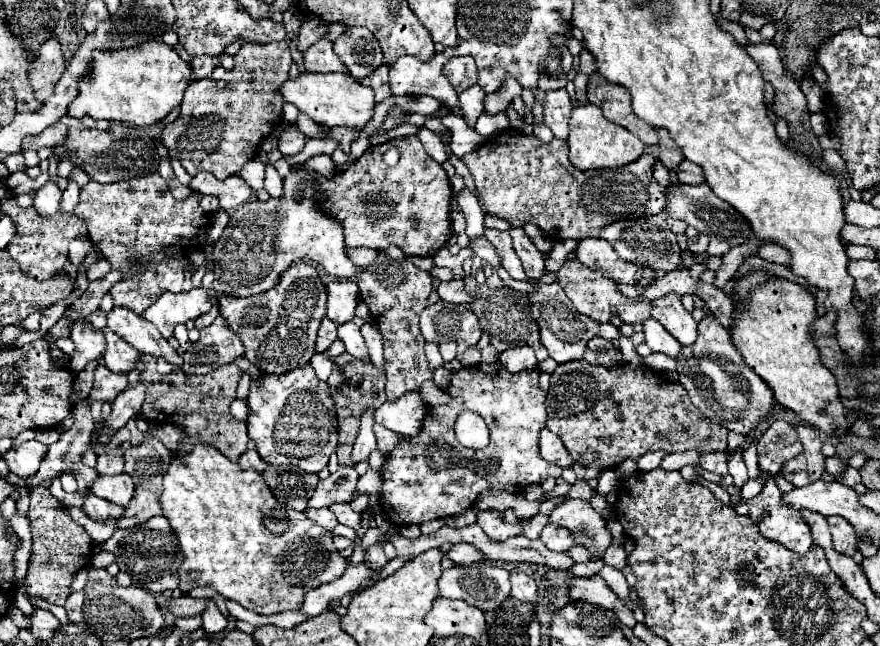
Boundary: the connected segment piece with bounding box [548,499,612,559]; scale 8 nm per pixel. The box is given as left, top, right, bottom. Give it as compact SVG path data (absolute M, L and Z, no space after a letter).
M566 499L558 503L550 513L550 523L560 525L572 531L578 545L586 545L596 559L602 559L602 553L612 541L606 521L590 507L586 499Z

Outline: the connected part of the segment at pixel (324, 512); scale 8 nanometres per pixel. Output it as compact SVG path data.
M312 509L312 511L308 511L306 515L308 515L316 525L320 525L320 527L324 527L324 529L330 529L330 531L338 525L334 513L330 513L328 509Z

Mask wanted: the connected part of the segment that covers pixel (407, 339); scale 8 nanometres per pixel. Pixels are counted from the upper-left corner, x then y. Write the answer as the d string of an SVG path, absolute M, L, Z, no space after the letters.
M388 247L386 251L378 251L376 263L372 263L368 269L362 269L356 279L360 287L360 297L368 305L374 323L378 325L382 339L384 339L384 357L386 357L386 397L388 399L398 399L410 391L420 391L422 383L426 379L432 379L432 373L428 371L428 361L424 355L424 337L420 335L420 313L428 305L428 295L432 293L432 279L426 271L420 271L416 265L412 265L406 255L398 247Z

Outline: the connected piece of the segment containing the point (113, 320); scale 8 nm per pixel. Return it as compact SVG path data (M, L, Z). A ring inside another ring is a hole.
M114 307L108 315L108 327L124 337L140 353L150 353L154 357L164 357L172 365L182 365L182 357L176 355L174 347L154 329L150 321L132 313L128 307Z

